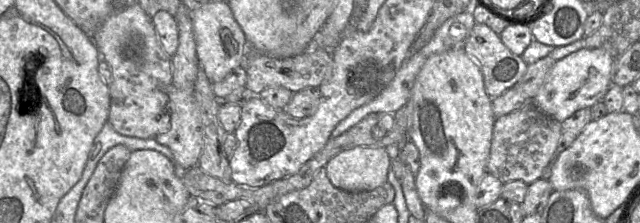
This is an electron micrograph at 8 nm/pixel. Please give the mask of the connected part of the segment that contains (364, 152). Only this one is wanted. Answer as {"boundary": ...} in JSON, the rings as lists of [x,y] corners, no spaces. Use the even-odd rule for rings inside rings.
{"boundary":[[[359,146],[340,152],[324,169],[333,186],[352,193],[384,185],[391,164],[386,148]]]}

